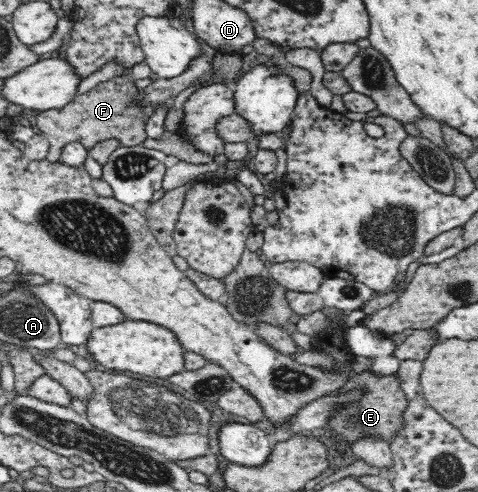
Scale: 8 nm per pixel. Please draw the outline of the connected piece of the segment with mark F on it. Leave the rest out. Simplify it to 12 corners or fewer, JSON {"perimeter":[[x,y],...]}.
{"perimeter":[[115,77],[77,94],[63,109],[41,111],[45,159],[77,141],[139,146],[148,138],[130,107],[134,78]]}

